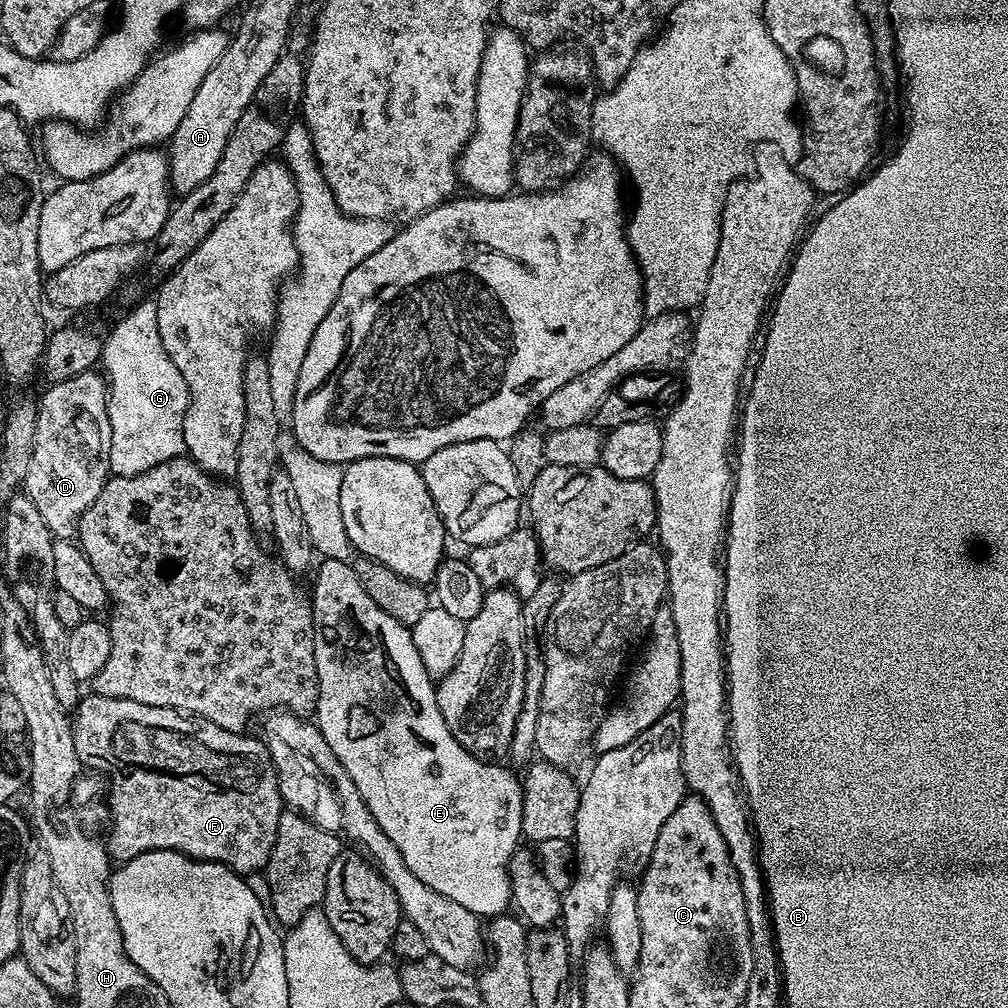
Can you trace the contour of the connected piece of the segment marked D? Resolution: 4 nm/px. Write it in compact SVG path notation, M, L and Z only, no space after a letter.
M89 370L71 380L57 381L38 400L34 454L22 488L38 506L53 537L61 540L71 541L76 536L81 514L102 494L110 476L109 385L99 374Z

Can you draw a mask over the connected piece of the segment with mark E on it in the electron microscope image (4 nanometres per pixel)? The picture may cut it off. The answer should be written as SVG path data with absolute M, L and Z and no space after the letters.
M324 560L321 568L315 569L316 586L310 590L312 602L312 621L316 627L316 645L314 646L314 662L318 674L318 690L320 697L316 703L314 723L326 738L330 750L334 750L336 761L350 774L354 786L358 786L358 794L366 802L370 814L378 822L378 826L390 838L398 850L398 854L404 859L404 864L422 882L426 882L428 888L433 888L438 894L458 902L458 906L466 906L481 918L491 918L505 915L509 911L512 899L512 887L508 881L508 863L522 840L524 823L522 822L522 808L524 806L524 789L519 775L511 772L511 767L503 768L500 762L485 762L479 760L474 754L470 754L454 738L450 726L446 726L444 717L445 709L438 699L438 688L433 677L428 675L426 666L422 666L422 658L418 658L418 650L412 641L412 629L407 624L398 622L382 610L366 594L362 582L358 578L355 567L347 560Z

